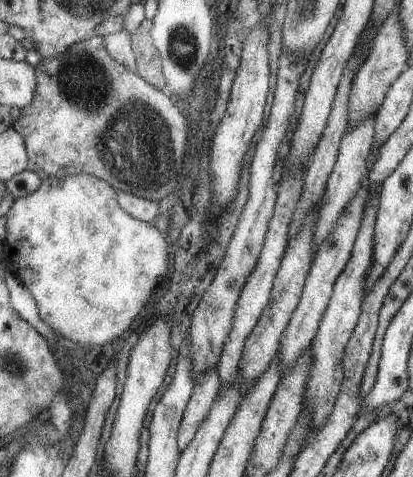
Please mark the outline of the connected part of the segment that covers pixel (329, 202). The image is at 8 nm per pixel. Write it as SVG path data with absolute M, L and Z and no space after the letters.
M370 114L362 121L359 121L343 135L340 142L340 151L337 162L332 173L329 175L326 189L322 195L322 209L317 217L317 226L315 229L315 240L320 244L330 235L335 226L336 220L342 214L348 202L354 197L354 194L360 189L360 183L367 176L366 158L369 156L372 144L374 143L376 115Z

